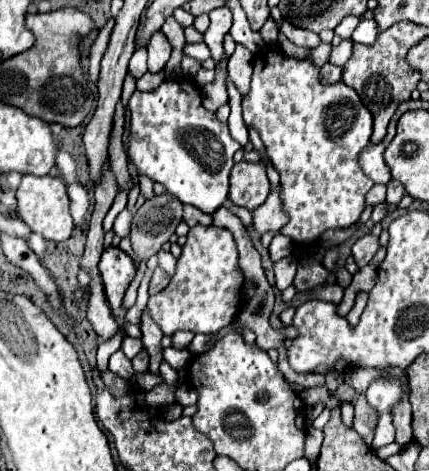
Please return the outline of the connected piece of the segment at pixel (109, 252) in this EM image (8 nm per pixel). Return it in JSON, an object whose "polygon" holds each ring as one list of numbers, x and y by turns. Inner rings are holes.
{"polygon":[[109,246,109,248,105,248,105,252,101,256,99,270,101,270,101,278,105,284,105,294,111,304,111,310,113,310,117,322,125,324,125,320,123,320,125,310,121,308,121,300,123,300,123,294,125,294,129,282,135,276,133,260,121,248]]}

